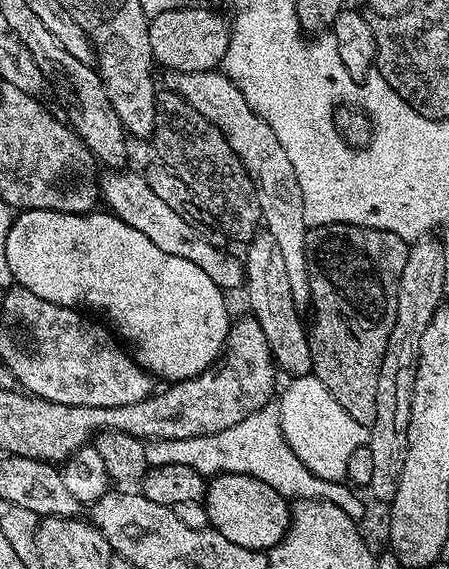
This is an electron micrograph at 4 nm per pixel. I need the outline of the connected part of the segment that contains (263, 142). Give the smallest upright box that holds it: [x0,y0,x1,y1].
[168,69,310,308]

